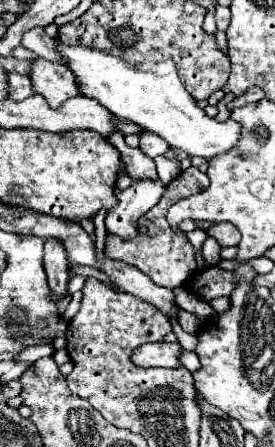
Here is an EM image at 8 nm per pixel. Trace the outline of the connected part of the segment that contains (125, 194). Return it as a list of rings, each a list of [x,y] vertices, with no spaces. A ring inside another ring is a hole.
[[[134,180],[130,188],[116,192],[118,204],[108,210],[106,230],[120,238],[136,236],[136,222],[142,214],[146,214],[164,194],[162,180]]]

